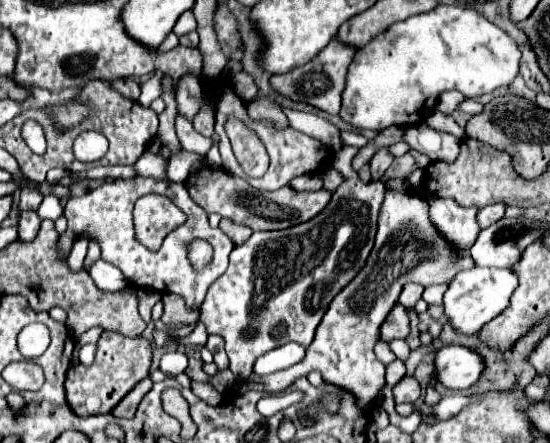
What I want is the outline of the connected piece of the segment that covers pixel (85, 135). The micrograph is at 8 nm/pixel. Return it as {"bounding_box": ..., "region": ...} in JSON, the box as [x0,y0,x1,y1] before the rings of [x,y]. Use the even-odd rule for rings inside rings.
{"bounding_box":[73,132,107,162],"region":[[[81,132],[73,144],[73,154],[81,162],[93,162],[101,158],[105,150],[107,150],[107,140],[99,132]]]}

